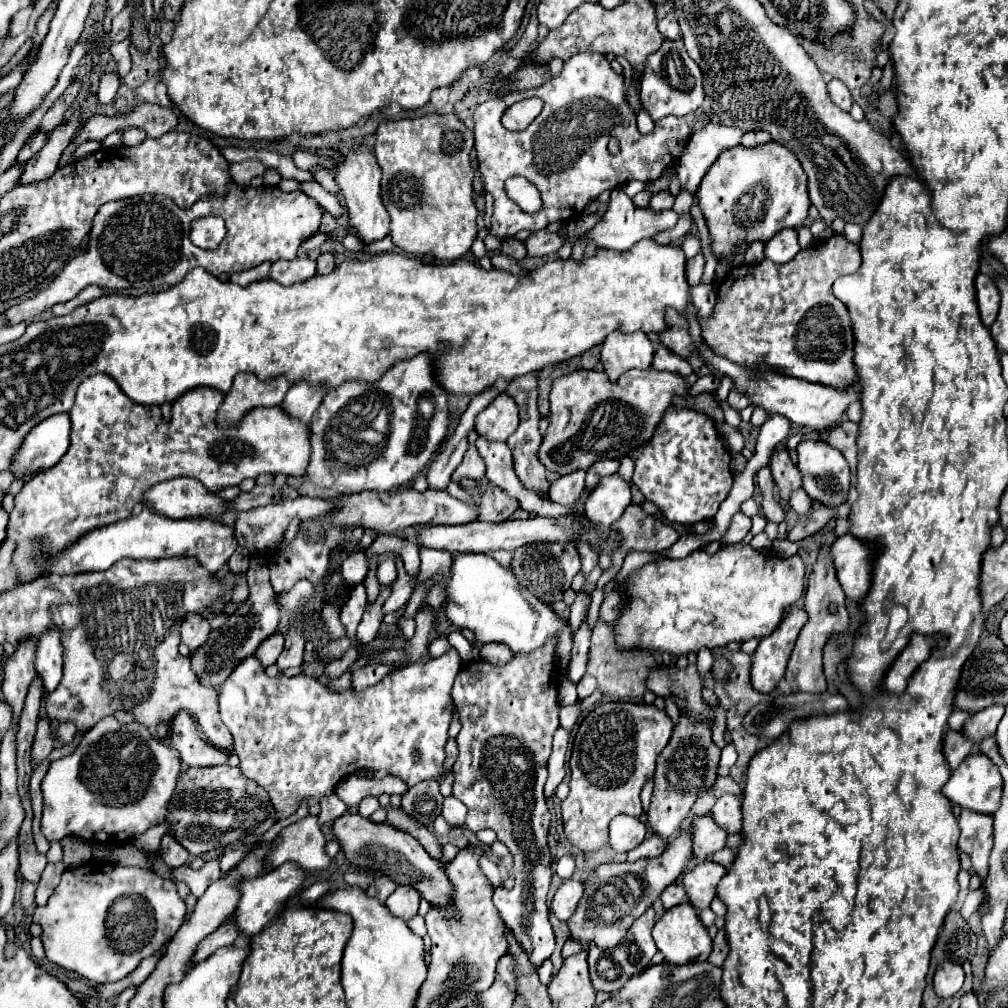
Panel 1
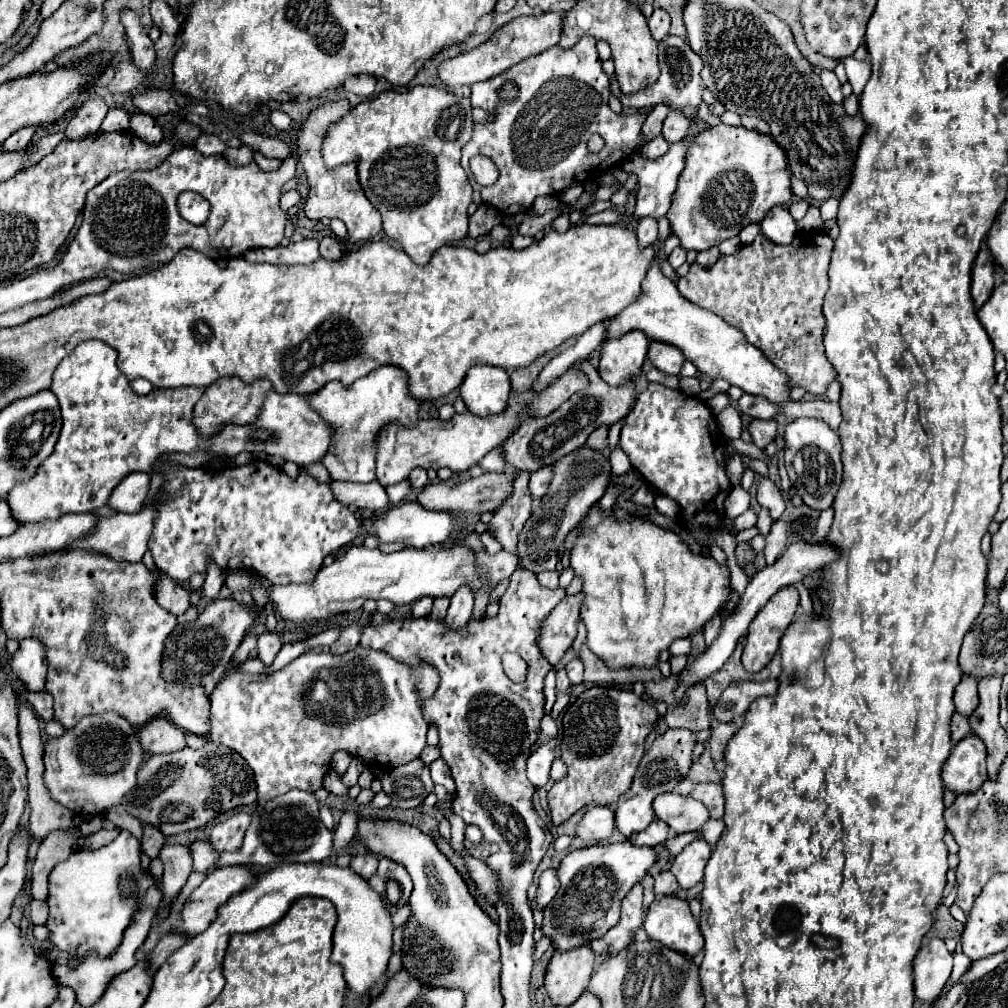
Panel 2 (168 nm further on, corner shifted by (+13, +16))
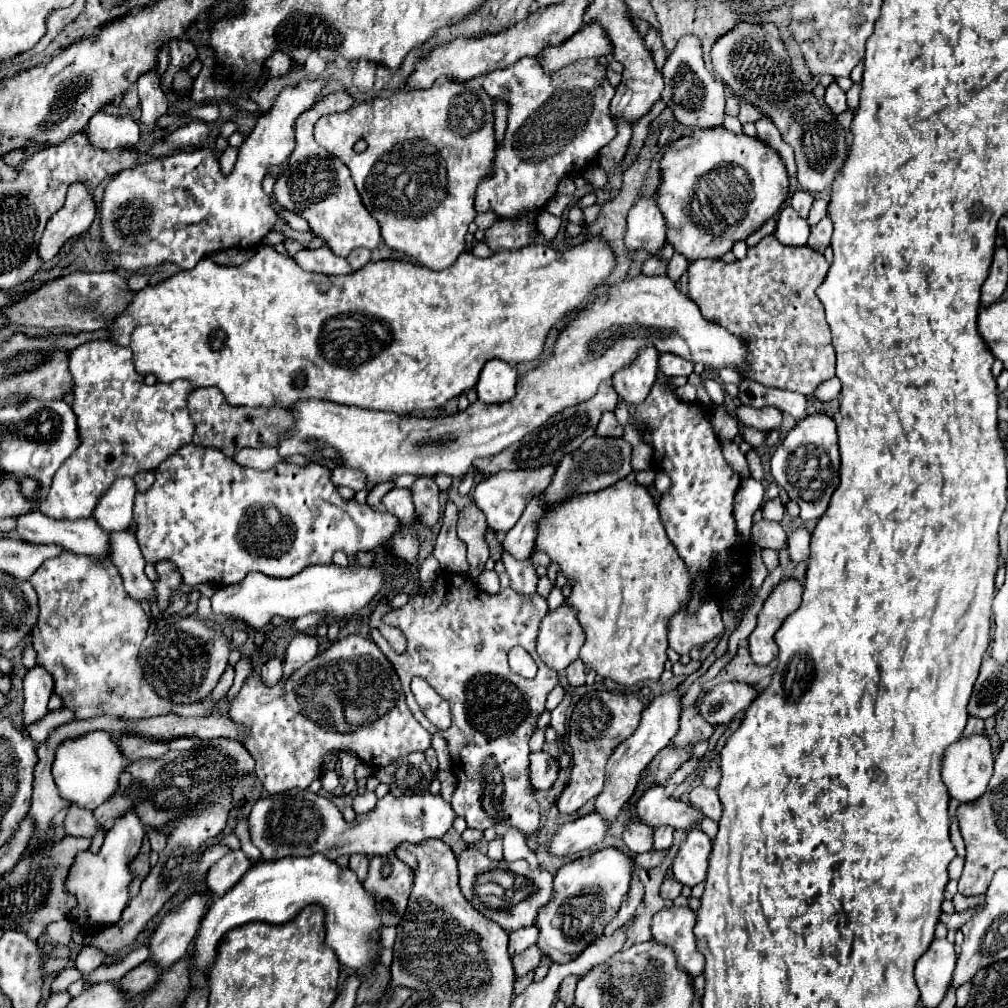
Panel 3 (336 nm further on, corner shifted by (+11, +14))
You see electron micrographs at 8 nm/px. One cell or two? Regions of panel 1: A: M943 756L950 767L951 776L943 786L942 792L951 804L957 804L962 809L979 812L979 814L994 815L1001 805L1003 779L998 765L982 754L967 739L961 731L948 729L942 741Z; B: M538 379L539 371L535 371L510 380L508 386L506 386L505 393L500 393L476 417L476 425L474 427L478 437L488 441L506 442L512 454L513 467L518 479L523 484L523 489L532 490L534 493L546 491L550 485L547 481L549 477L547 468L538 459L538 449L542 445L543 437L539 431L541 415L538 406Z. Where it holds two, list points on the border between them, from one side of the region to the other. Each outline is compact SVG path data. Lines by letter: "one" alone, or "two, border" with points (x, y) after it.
A: two, border (976, 749), (963, 760), (951, 771)
B: two, border (505, 392), (513, 400), (518, 410), (517, 427), (505, 441)

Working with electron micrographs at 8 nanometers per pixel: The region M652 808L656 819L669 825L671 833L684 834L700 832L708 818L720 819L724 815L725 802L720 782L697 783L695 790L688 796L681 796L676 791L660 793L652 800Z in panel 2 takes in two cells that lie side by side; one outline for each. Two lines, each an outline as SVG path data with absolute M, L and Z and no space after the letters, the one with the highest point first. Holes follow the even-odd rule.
M720 782L697 783L691 792L691 798L698 800L707 807L710 818L720 819L724 815L725 802Z
M666 791L657 795L655 800L652 800L652 808L656 819L666 822L671 833L700 832L710 818L709 811L703 803L691 798L691 795L681 796L676 791Z

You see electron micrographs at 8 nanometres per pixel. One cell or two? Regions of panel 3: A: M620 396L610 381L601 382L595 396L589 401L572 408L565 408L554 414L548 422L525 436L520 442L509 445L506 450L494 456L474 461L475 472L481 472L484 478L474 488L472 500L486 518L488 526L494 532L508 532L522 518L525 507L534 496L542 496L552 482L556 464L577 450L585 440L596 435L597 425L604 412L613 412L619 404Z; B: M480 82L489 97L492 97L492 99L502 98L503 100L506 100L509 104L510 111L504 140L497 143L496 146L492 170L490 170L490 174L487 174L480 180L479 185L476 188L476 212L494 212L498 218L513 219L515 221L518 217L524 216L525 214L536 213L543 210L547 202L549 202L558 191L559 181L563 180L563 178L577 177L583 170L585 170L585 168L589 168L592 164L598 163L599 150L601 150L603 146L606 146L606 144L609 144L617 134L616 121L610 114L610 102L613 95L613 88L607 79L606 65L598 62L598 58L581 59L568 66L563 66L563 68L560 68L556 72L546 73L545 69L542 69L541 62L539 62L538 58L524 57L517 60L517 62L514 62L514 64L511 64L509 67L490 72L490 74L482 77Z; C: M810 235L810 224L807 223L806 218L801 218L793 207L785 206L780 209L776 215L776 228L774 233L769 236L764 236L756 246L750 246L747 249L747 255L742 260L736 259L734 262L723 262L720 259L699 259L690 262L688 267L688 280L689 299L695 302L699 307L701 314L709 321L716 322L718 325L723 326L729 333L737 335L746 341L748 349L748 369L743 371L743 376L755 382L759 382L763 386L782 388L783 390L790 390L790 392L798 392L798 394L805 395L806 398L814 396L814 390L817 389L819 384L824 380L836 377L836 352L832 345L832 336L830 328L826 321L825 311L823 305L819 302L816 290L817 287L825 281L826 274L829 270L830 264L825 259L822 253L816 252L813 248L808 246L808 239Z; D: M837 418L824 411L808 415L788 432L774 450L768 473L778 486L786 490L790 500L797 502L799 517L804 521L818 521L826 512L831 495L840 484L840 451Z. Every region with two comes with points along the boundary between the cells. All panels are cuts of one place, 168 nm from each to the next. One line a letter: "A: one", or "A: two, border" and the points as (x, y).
A: two, border (555, 465), (549, 462), (538, 467), (498, 470), (484, 476)
B: one
C: two, border (774, 233), (773, 235), (779, 241), (787, 245), (807, 245)
D: one

